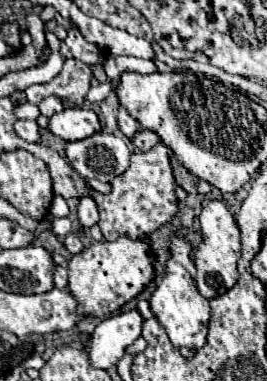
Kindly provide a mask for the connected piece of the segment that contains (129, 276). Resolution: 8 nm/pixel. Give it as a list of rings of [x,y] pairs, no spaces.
[[[118,237],[114,243],[100,241],[84,247],[82,253],[72,257],[68,273],[68,289],[78,301],[78,313],[92,317],[106,317],[118,311],[132,301],[156,275],[150,243],[130,237]]]

